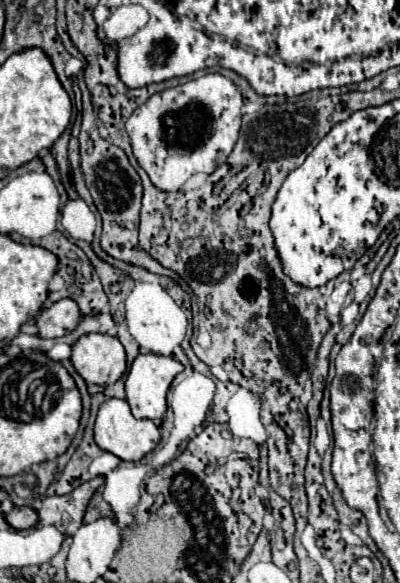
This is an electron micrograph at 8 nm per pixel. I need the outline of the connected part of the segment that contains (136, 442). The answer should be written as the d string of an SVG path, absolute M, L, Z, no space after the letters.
M110 398L106 400L96 416L96 424L94 424L94 440L96 444L118 456L120 460L130 460L130 462L138 462L142 460L148 452L152 452L160 440L160 430L152 420L136 420L128 408L126 400L118 400L118 398Z

